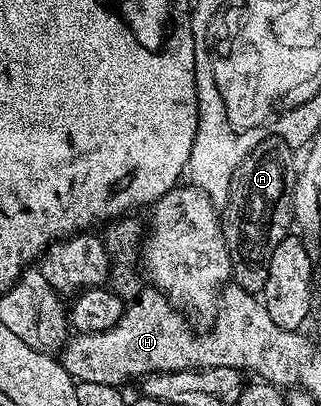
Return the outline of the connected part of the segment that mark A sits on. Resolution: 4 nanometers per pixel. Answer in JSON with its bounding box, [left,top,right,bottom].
[220,138,298,294]

